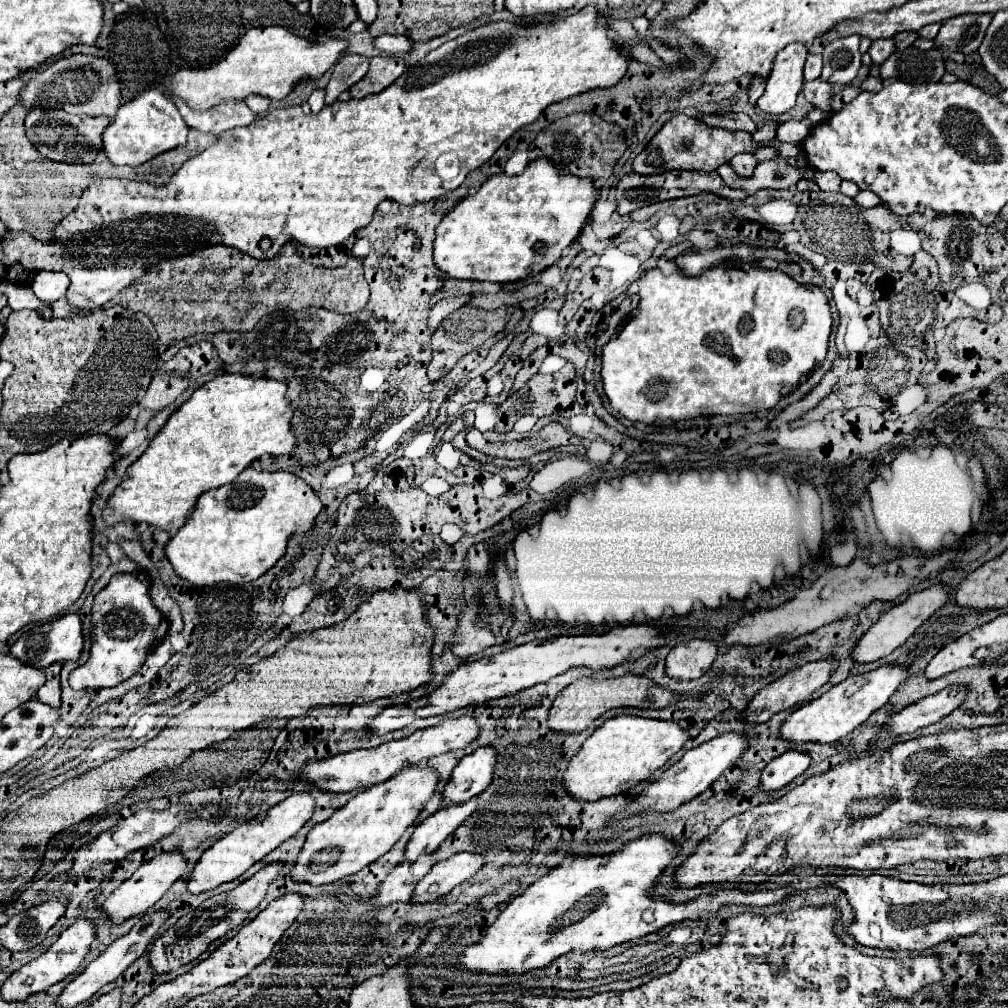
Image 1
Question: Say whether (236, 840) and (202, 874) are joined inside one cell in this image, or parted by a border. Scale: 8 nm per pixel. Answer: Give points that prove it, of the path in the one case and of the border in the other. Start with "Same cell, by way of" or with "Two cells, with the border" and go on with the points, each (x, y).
Same cell, by way of (217, 851)

